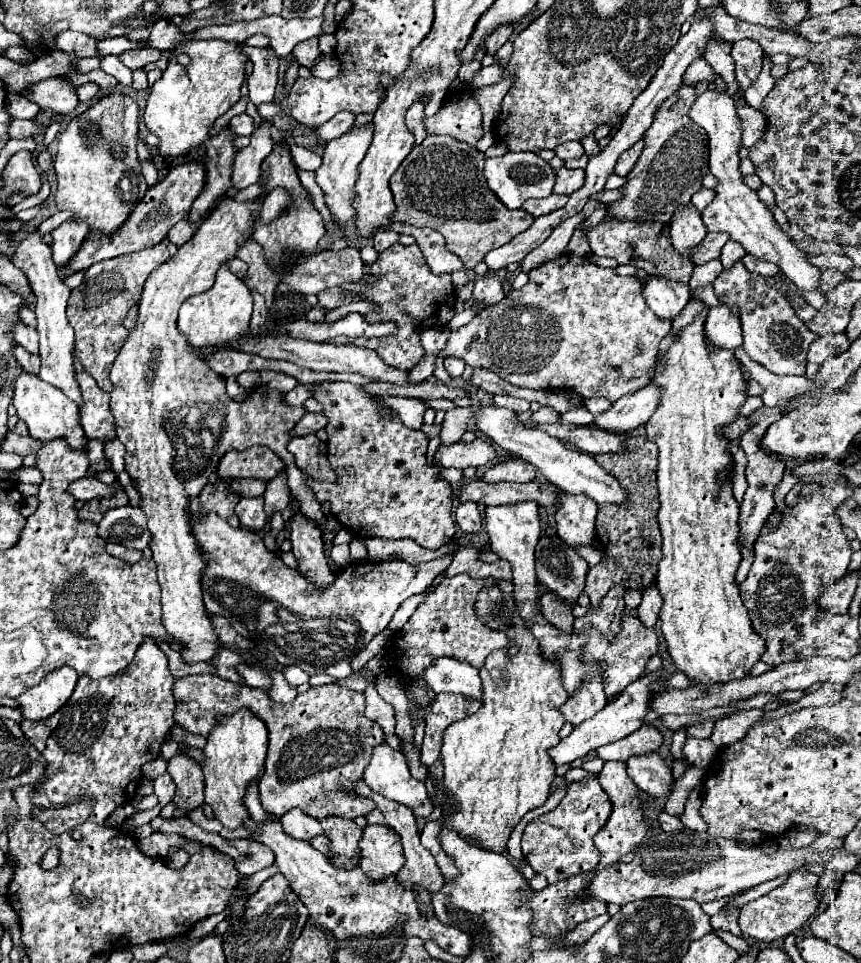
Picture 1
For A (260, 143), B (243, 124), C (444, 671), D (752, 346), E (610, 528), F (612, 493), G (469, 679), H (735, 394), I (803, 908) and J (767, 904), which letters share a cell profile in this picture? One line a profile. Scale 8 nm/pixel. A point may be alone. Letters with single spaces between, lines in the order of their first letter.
A
B
C G
D
E
F
H
I J

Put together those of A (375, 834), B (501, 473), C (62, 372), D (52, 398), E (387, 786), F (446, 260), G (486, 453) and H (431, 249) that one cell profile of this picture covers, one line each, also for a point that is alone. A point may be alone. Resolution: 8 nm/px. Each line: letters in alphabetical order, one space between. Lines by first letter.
A
B
C
D
E
F H
G

